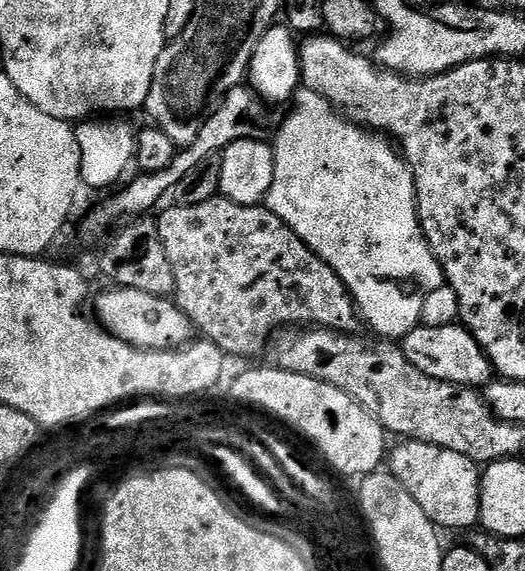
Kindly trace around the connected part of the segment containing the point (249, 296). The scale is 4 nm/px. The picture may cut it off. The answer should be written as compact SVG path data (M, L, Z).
M217 196L213 200L205 200L205 204L193 204L192 206L168 205L169 208L160 218L157 218L159 235L167 249L169 256L169 264L173 268L173 276L175 277L175 292L173 301L179 309L185 312L185 316L191 322L192 327L196 331L199 330L204 335L206 341L212 342L214 346L220 346L224 355L231 356L236 354L239 358L255 358L270 343L277 328L284 324L310 324L315 328L326 328L328 330L338 330L341 334L354 335L358 326L361 326L361 315L359 307L356 306L354 298L347 291L347 285L341 280L341 276L337 276L337 272L333 272L333 268L329 268L329 264L325 264L325 260L321 260L310 250L306 244L297 236L297 232L293 232L281 219L267 209L266 205L242 206L233 200Z

